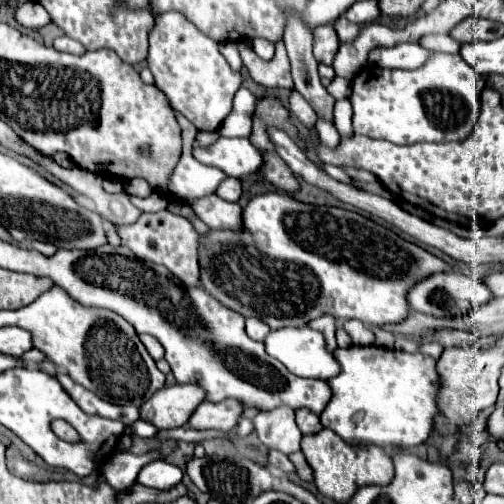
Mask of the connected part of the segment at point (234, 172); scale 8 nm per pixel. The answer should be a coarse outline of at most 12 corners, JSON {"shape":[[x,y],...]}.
{"shape":[[221,137],[193,157],[245,179],[263,157],[249,139]]}

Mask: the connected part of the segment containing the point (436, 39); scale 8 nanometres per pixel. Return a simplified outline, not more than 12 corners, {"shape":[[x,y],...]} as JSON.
{"shape":[[425,35],[419,45],[441,53],[459,53],[461,43],[449,35]]}

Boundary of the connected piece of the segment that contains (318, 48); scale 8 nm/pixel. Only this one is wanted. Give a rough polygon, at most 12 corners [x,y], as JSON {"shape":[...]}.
{"shape":[[331,25],[315,29],[315,59],[331,65],[339,37]]}

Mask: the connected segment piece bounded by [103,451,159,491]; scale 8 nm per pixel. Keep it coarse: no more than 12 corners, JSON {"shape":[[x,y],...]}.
{"shape":[[115,453],[103,475],[117,491],[137,481],[143,465],[159,453]]}

